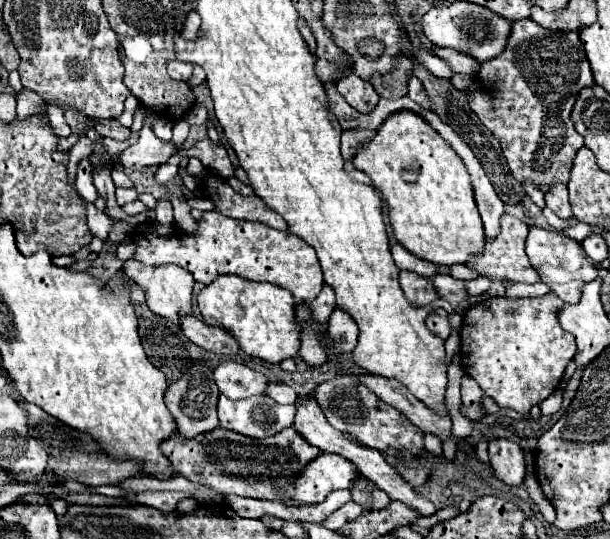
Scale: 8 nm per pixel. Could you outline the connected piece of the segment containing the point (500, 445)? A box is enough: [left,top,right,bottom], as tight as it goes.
[488,438,524,486]

